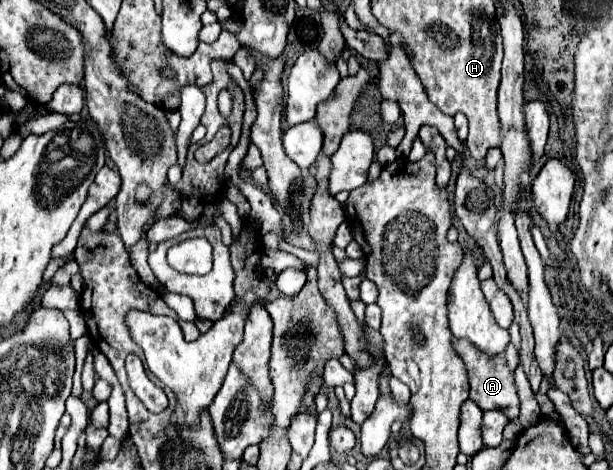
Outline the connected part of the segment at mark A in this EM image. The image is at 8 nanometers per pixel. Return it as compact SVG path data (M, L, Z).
M453 340L455 350L459 352L459 356L465 360L467 366L467 374L469 374L469 398L473 402L477 402L477 406L481 410L503 410L507 412L507 416L513 420L519 416L519 396L517 396L517 386L513 380L513 372L507 366L503 356L489 356L485 352L481 352L475 344L471 344L469 340Z

